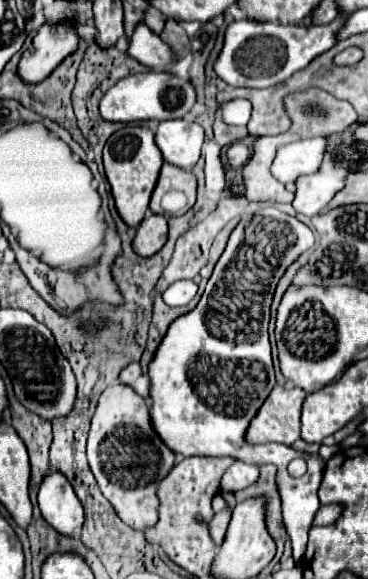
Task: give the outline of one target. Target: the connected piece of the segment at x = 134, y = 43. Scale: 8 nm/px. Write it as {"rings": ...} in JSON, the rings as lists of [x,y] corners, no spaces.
{"rings":[[[145,22],[135,24],[133,34],[129,38],[127,54],[153,70],[163,66],[169,68],[173,62],[173,54],[169,46],[163,44],[163,40]]]}

